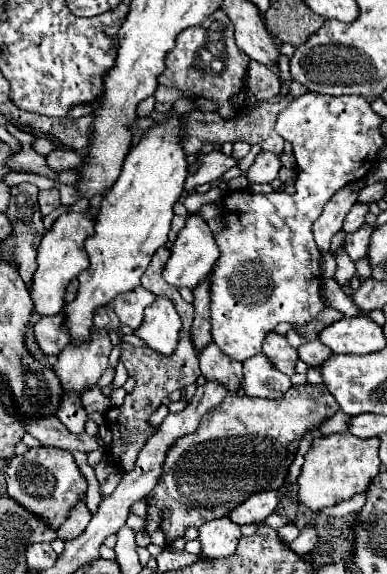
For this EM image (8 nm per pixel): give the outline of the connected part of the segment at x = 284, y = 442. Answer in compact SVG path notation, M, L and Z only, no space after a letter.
M293 385L281 399L257 399L247 395L227 395L221 405L213 407L201 421L199 429L193 435L181 437L173 451L169 451L165 459L165 471L161 475L161 483L157 483L155 491L149 493L147 509L149 517L145 521L145 529L151 535L151 543L159 547L171 547L175 539L183 537L187 527L201 527L207 521L227 517L237 505L241 505L247 497L279 489L289 473L289 465L295 459L297 445L305 433L317 431L317 427L333 417L339 411L337 401L329 395L321 385Z

